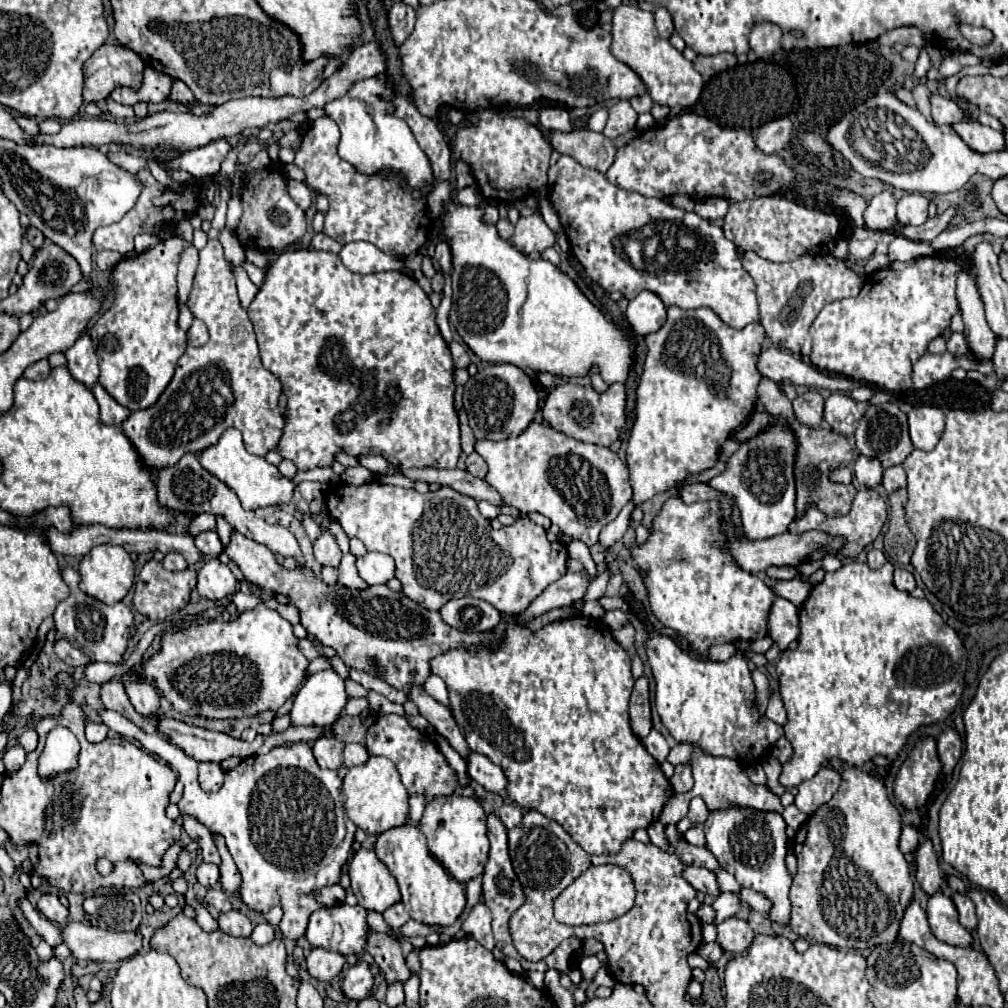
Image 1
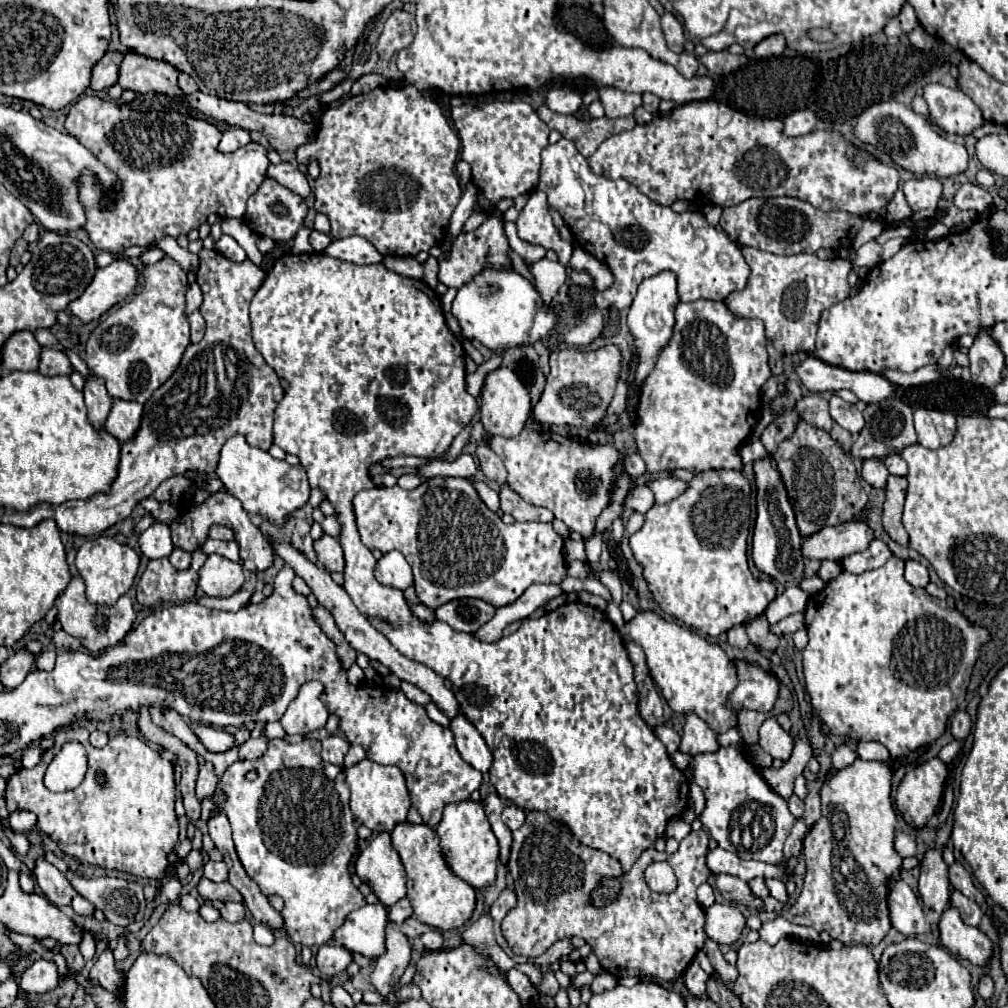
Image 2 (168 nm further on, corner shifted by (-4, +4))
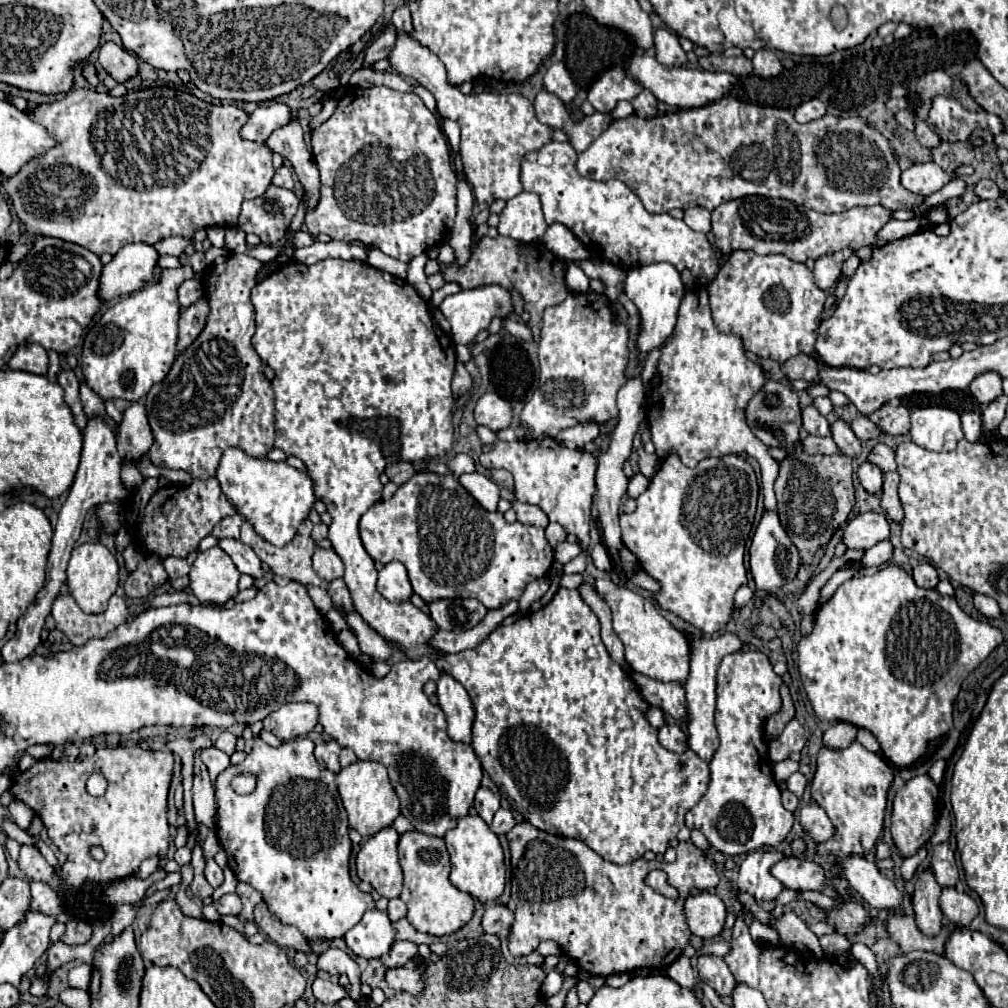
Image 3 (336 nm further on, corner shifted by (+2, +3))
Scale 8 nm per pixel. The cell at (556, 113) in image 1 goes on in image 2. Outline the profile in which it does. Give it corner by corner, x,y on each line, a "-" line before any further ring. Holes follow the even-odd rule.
552,86
548,90
546,104
558,114
574,114
582,104
582,96
570,86

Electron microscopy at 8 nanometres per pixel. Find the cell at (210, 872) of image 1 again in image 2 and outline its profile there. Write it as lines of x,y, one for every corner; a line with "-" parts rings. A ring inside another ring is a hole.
210,860
210,862
204,864
204,876
212,882
224,882
228,878
228,868
226,868
224,862

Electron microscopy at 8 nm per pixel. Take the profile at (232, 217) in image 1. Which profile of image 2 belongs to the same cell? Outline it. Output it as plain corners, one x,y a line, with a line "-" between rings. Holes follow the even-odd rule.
84,94
70,106
64,128
118,178
114,190
108,190
90,170
78,176
78,200
86,214
84,230
98,250
112,254
122,254
130,246
148,246
164,236
188,234
210,214
242,218
246,200
268,176
270,160
264,146
248,144
236,152
218,152
222,130
178,110
138,112
114,100
-
114,192
120,194
118,200
112,198

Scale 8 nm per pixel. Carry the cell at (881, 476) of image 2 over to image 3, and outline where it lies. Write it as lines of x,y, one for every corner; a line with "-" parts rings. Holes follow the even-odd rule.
862,463
860,465
858,479
860,479
860,485
868,493
880,493
882,491
882,471
878,467
874,467
872,463

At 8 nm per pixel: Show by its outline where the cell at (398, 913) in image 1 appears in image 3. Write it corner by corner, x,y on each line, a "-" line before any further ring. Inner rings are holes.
392,899
390,905
388,905
388,917
390,917
392,923
406,917
406,903
402,899

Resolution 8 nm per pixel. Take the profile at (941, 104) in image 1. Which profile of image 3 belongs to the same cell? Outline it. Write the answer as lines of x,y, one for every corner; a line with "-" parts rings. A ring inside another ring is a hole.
936,95
930,105
930,113
926,119
928,127
942,139
942,141
968,141
974,129
988,129
990,133
1002,131
1002,121
996,115
986,111
972,113
960,105
954,97

